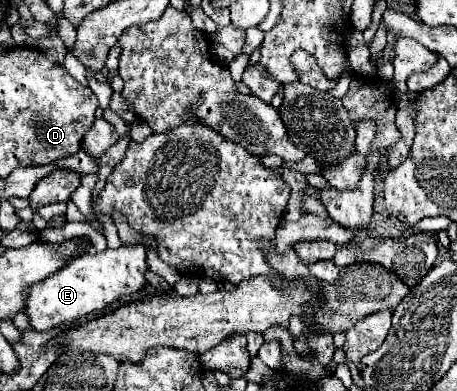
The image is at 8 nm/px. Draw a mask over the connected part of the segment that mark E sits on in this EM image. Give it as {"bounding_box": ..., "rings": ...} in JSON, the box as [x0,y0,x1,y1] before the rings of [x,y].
{"bounding_box":[25,245,149,331],"rings":[[[123,245],[119,249],[105,249],[103,253],[87,251],[83,255],[77,255],[77,259],[67,263],[51,277],[43,279],[41,283],[35,283],[29,289],[25,311],[35,331],[61,327],[65,323],[85,319],[95,311],[105,311],[111,303],[115,303],[115,299],[123,295],[139,293],[143,287],[147,287],[147,271],[149,265],[145,245]]]}

